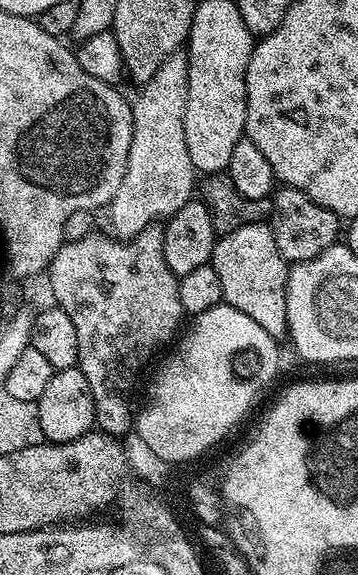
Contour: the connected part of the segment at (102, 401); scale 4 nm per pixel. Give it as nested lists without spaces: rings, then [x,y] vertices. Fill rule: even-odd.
[[[151,223],[147,229],[140,231],[136,236],[129,239],[115,239],[113,236],[102,233],[90,233],[87,237],[78,237],[75,241],[67,240],[56,251],[48,270],[50,277],[50,289],[54,292],[57,308],[63,309],[72,319],[76,327],[76,343],[78,344],[78,364],[77,368],[88,379],[88,387],[92,391],[94,400],[94,420],[97,428],[107,435],[123,435],[122,433],[131,432],[132,429],[132,409],[130,413],[130,384],[138,377],[138,372],[146,365],[146,360],[161,347],[165,341],[173,342],[179,332],[178,324],[184,320],[184,314],[180,307],[180,291],[178,290],[178,277],[169,269],[165,262],[164,251],[162,250],[163,230],[157,224]]]

